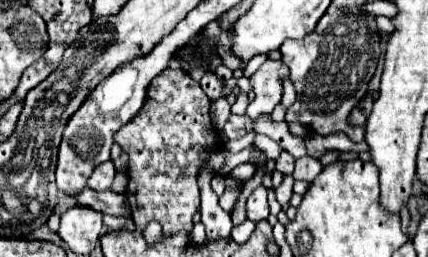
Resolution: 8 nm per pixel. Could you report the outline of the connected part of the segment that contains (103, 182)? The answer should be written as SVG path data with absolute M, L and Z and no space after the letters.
M105 161L105 163L101 163L97 169L93 169L93 173L91 173L89 181L87 181L87 187L95 189L95 191L105 191L105 189L111 187L113 177L115 177L113 161Z

